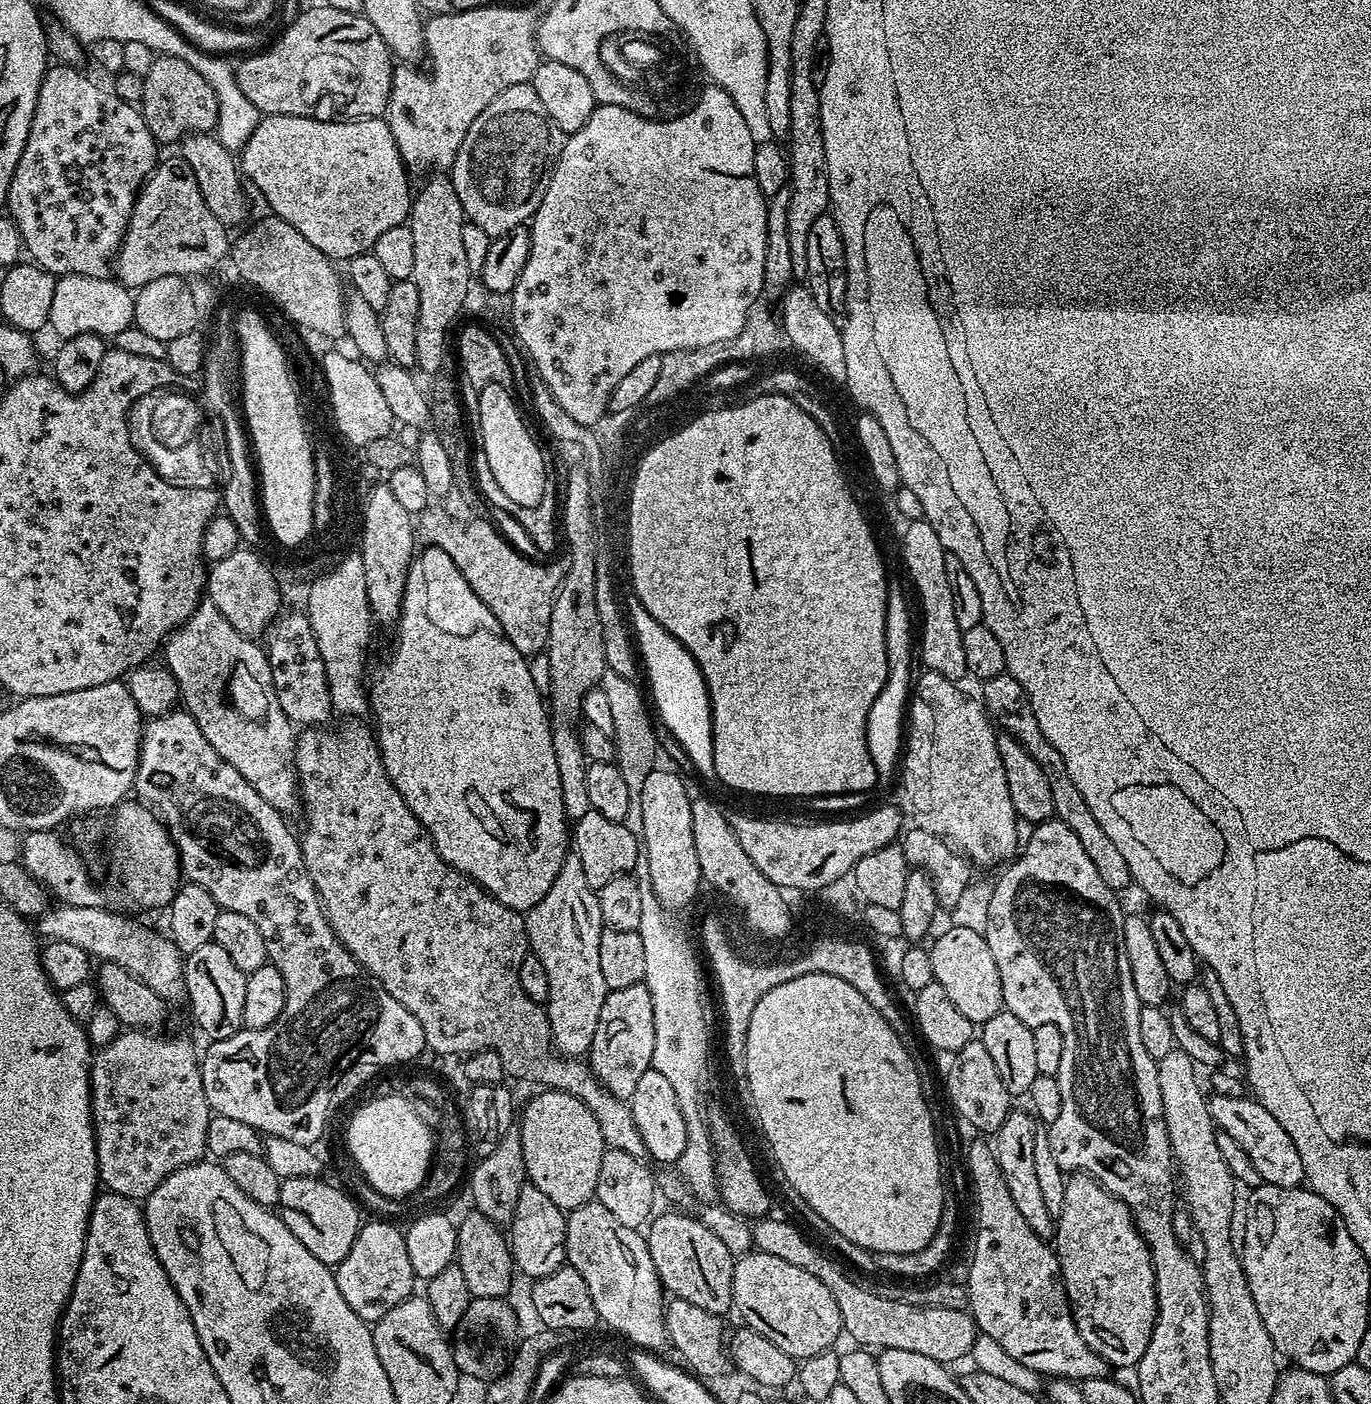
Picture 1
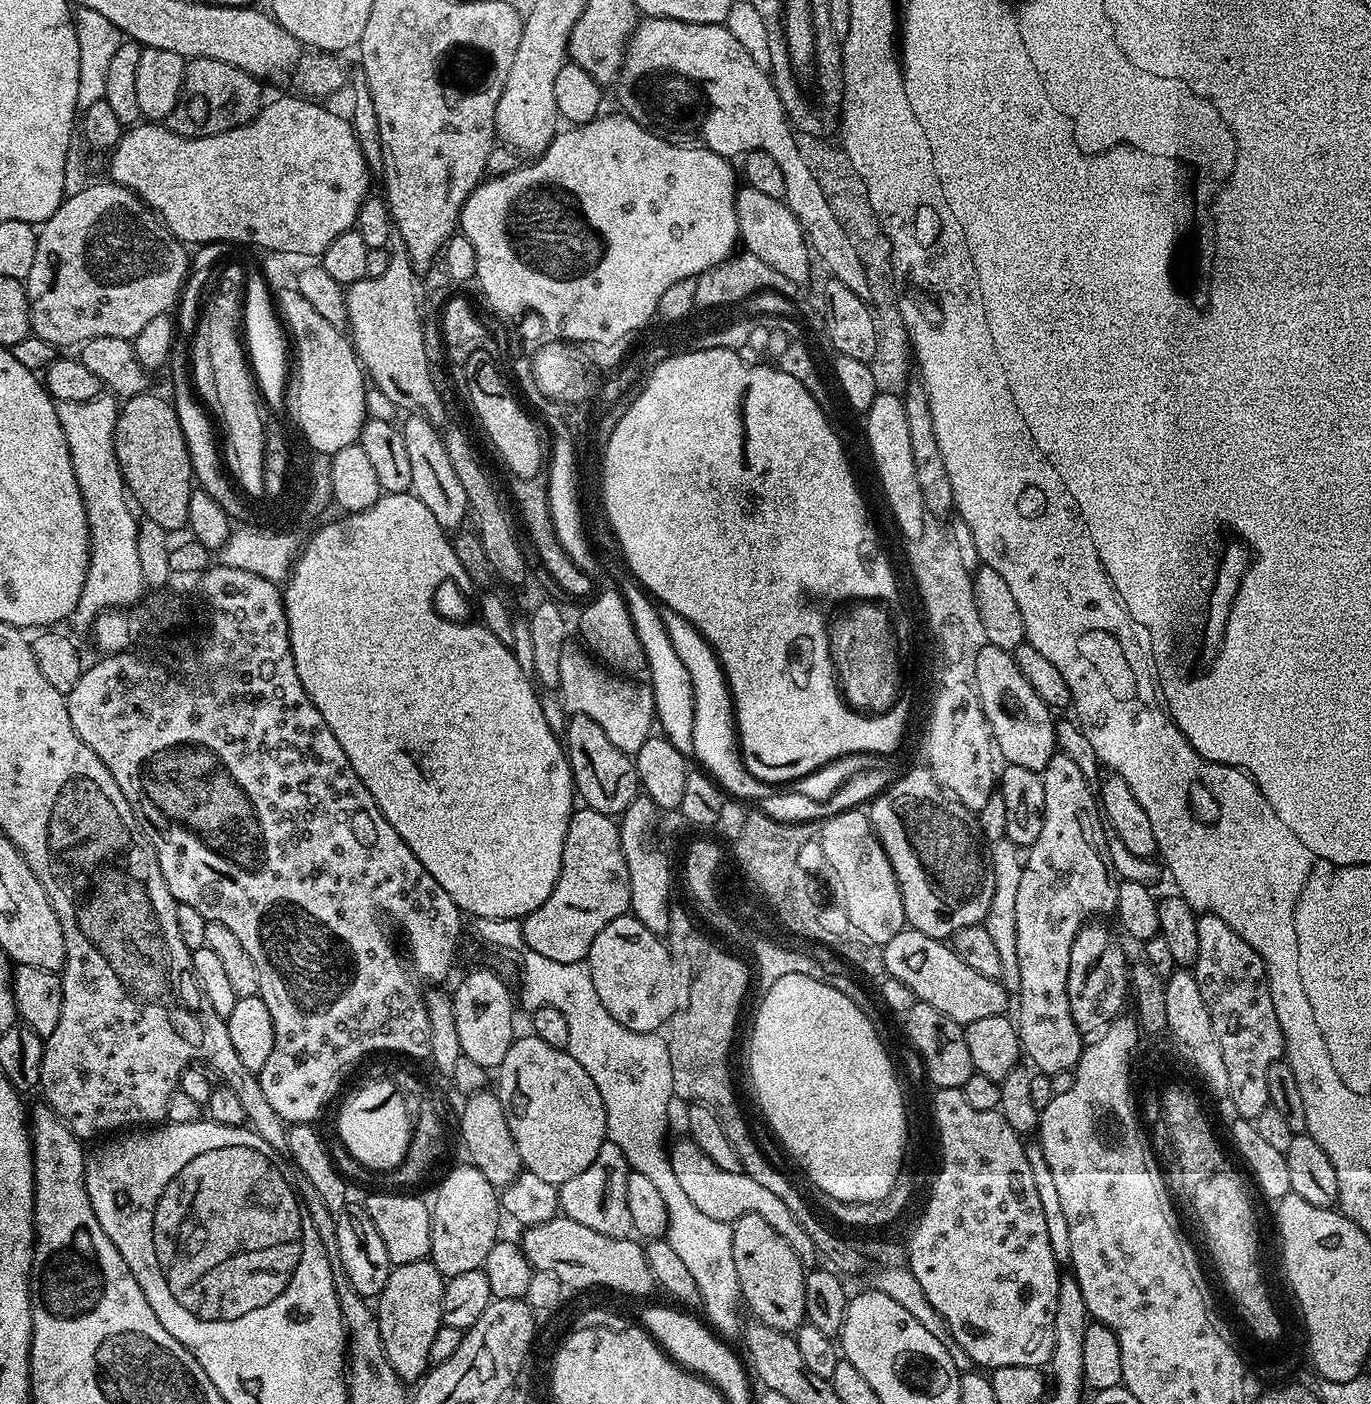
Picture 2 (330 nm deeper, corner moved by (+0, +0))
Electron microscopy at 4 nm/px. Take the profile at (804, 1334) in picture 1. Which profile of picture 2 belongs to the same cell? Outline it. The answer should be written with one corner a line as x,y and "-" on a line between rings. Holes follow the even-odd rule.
746,1214
732,1224
734,1266
738,1269
740,1295
746,1308
761,1324
779,1332
795,1333
806,1320
805,1265
794,1254
790,1242
762,1222
758,1214

